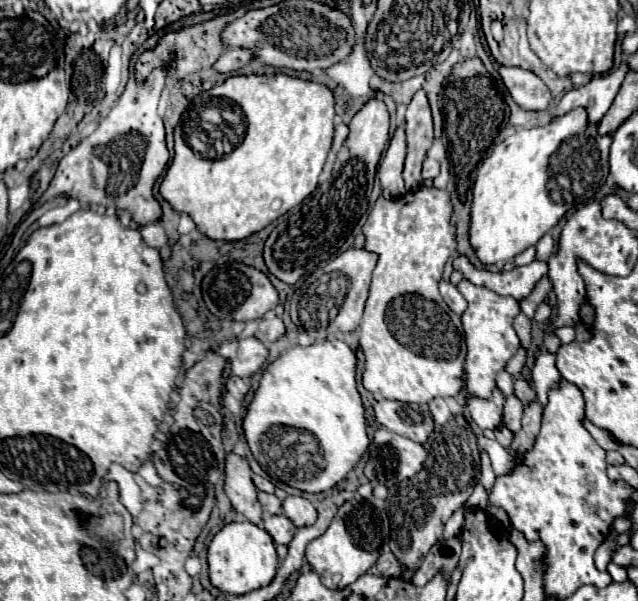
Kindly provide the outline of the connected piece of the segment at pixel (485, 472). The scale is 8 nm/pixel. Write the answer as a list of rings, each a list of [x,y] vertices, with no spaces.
[[[482,452],[482,476],[480,476],[480,484],[484,486],[484,490],[490,494],[490,488],[494,486],[494,472],[492,472],[492,466],[490,466],[490,460],[488,460],[488,454]]]

